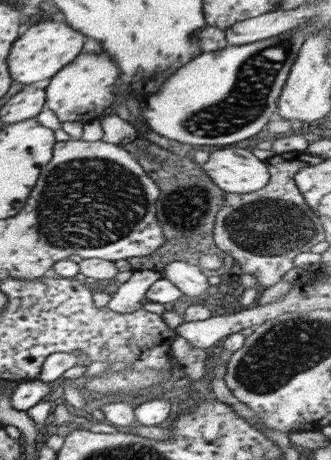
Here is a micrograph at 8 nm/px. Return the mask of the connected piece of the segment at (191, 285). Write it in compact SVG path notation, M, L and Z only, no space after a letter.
M171 260L160 268L161 276L172 282L185 296L203 296L209 288L207 277L200 268L191 262Z

